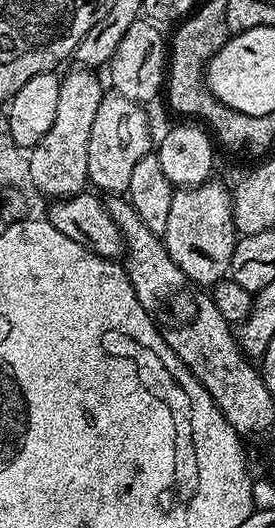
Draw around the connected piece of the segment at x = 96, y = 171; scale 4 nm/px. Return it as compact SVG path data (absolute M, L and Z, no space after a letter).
M102 94L99 113L95 113L95 121L91 125L91 133L87 141L89 183L97 186L98 192L106 191L106 196L109 197L117 197L128 192L135 164L151 151L149 119L145 116L145 111L146 108L142 104L122 95Z

